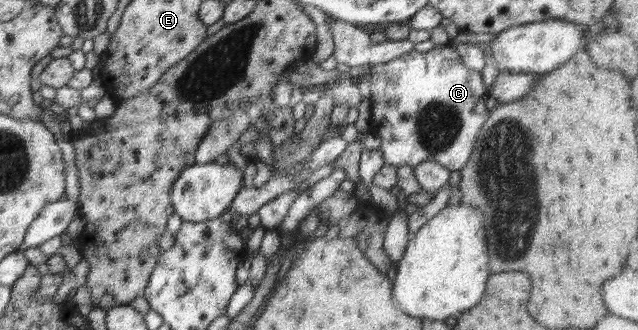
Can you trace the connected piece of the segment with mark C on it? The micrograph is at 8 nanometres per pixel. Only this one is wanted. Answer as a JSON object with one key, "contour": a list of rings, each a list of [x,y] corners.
{"contour":[[[452,43],[437,45],[435,49],[425,53],[412,49],[387,63],[372,66],[370,90],[368,131],[381,138],[379,148],[384,163],[396,167],[436,161],[450,171],[460,171],[471,157],[477,134],[490,114],[485,107],[489,99],[489,87],[483,83],[482,72],[465,67]]]}

